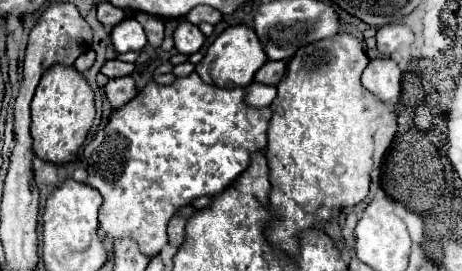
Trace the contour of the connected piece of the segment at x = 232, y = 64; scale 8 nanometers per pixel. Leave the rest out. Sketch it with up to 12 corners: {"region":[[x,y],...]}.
{"region":[[246,25],[228,27],[196,73],[218,87],[246,87],[266,53]]}

